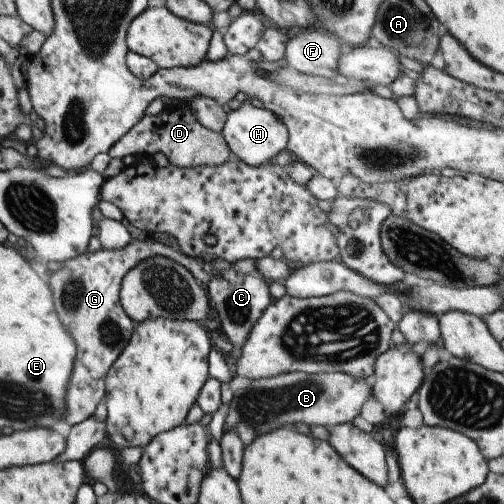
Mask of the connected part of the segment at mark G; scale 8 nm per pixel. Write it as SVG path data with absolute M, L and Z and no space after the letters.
M151 237L144 240L132 238L132 242L122 250L99 247L92 252L87 249L82 256L63 262L62 268L50 276L48 286L54 286L56 314L66 332L76 342L76 358L66 390L66 412L62 422L74 426L93 416L98 404L104 401L106 375L122 350L126 348L135 327L135 323L120 304L119 290L122 279L136 264L153 256L165 256L181 264L204 288L210 284L209 272L204 270L203 260L186 256L183 252L176 251Z

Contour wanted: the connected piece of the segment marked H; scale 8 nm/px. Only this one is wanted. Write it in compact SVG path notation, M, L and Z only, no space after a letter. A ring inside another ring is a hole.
M246 98L239 99L228 109L221 132L226 144L230 146L233 158L242 160L248 166L260 166L260 164L268 163L279 152L287 148L289 139L287 125L280 117L265 107L254 107Z

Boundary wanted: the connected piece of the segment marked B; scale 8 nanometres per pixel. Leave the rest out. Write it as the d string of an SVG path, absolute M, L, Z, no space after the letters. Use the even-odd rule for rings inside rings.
M291 372L285 375L254 379L246 388L233 392L228 417L223 430L236 430L242 444L252 444L258 436L294 424L330 427L352 422L372 398L372 386L366 378L356 380L344 372L306 374Z

